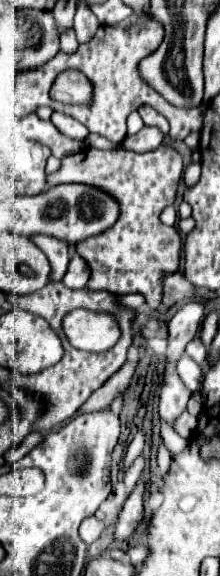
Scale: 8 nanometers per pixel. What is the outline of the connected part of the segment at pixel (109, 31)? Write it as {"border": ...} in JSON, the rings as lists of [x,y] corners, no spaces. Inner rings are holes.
{"border":[[[148,17],[146,23],[139,22],[129,29],[108,25],[98,27],[94,37],[88,43],[80,44],[76,53],[64,53],[60,50],[52,57],[52,61],[44,63],[44,67],[28,69],[20,73],[18,83],[22,83],[22,111],[28,115],[28,113],[34,113],[38,107],[46,105],[52,111],[60,111],[74,117],[76,121],[86,125],[90,133],[98,133],[110,139],[112,143],[120,143],[126,137],[126,117],[138,107],[150,105],[170,121],[170,137],[182,141],[186,135],[200,131],[203,125],[204,108],[176,109],[172,107],[160,93],[148,87],[136,73],[136,63],[142,57],[154,53],[158,45],[162,43],[162,39],[164,39],[164,27],[153,17]],[[66,69],[80,69],[94,83],[94,101],[92,101],[92,107],[86,107],[84,113],[70,113],[70,105],[62,105],[50,99],[50,89],[52,89],[54,79],[58,77],[58,73]]]}

